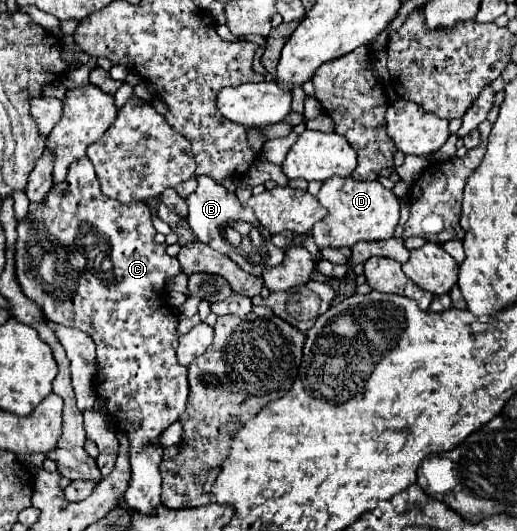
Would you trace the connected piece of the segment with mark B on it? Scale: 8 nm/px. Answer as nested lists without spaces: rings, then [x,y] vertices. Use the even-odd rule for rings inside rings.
[[[199,175],[199,185],[197,185],[195,193],[191,193],[191,195],[187,197],[187,207],[189,207],[187,223],[189,223],[191,231],[197,235],[197,239],[199,239],[201,243],[207,243],[207,245],[213,247],[215,251],[219,251],[219,253],[231,257],[243,271],[247,271],[247,273],[251,273],[251,275],[255,275],[255,277],[261,277],[267,267],[281,265],[285,251],[283,251],[283,249],[277,249],[275,245],[271,245],[271,233],[267,233],[267,231],[259,225],[259,221],[255,219],[255,215],[253,215],[249,209],[245,209],[245,207],[237,201],[235,193],[229,193],[223,185],[215,183],[211,177]],[[235,221],[249,221],[253,227],[257,227],[257,229],[261,231],[263,241],[265,241],[265,249],[267,249],[267,253],[265,253],[265,257],[261,259],[261,263],[249,263],[249,261],[247,261],[243,255],[239,255],[239,253],[231,247],[231,243],[225,239],[225,233],[223,233],[225,227],[229,227],[229,225],[235,223]]]

